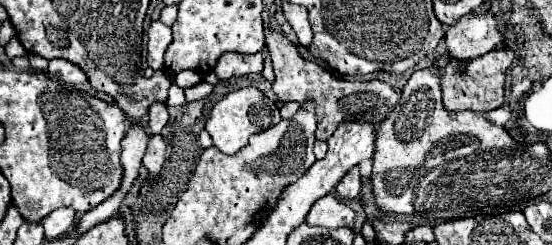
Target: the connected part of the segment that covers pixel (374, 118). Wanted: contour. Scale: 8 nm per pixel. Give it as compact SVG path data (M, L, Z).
M265 24L265 44L269 48L269 56L271 56L273 68L275 68L273 92L277 94L277 98L281 102L293 100L299 104L303 104L305 100L315 102L315 110L317 110L317 118L319 118L319 126L315 132L317 140L327 140L343 120L359 118L363 122L373 122L375 126L379 126L381 120L399 102L399 92L393 90L385 82L377 82L377 80L355 82L355 80L337 78L329 70L325 70L321 64L317 64L313 60L303 60L301 54L297 52L297 46L289 38L285 38L281 32L269 28L267 24Z

